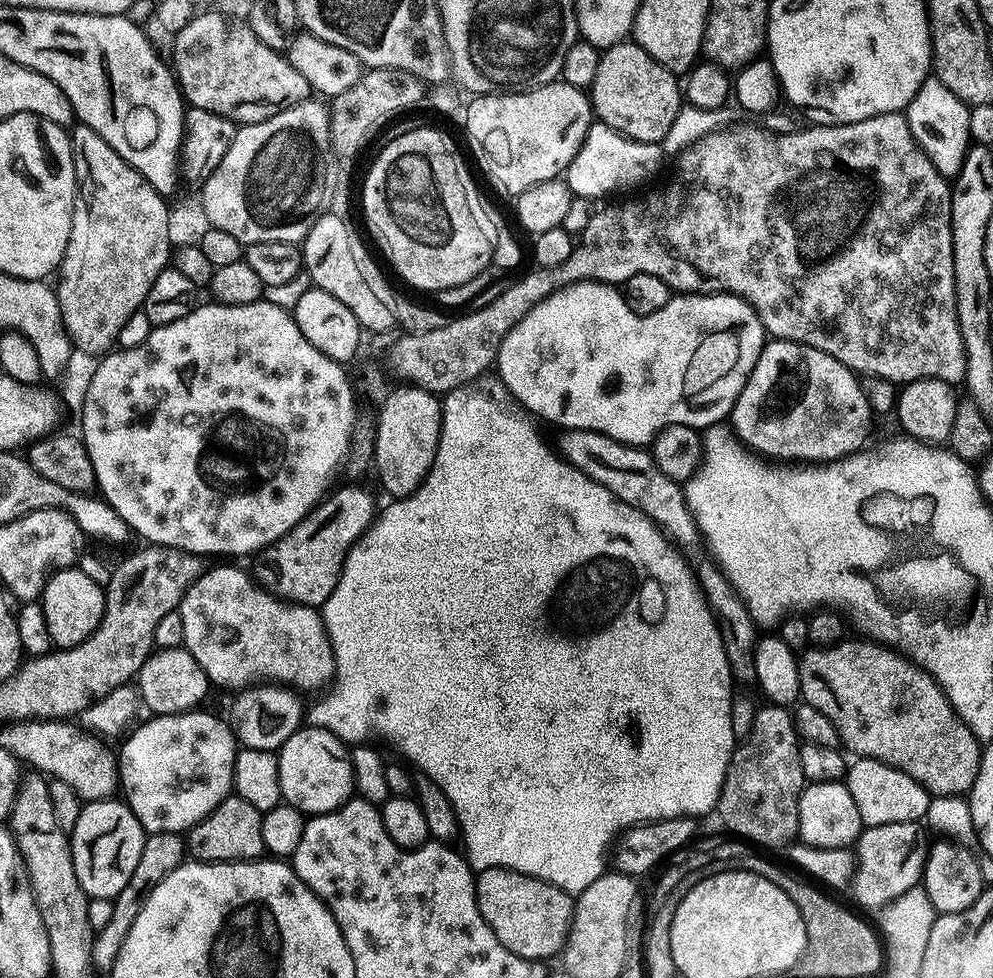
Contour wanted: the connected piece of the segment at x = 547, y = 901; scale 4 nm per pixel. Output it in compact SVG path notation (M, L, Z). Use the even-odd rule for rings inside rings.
M481 868L476 876L476 905L482 918L486 918L490 930L494 930L498 942L502 942L506 950L537 962L547 961L547 956L552 956L555 952L556 955L563 953L572 929L574 900L558 886L515 872L513 868Z

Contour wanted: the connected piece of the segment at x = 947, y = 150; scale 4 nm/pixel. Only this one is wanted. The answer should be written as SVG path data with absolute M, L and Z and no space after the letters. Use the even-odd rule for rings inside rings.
M934 74L922 82L918 94L908 104L906 109L910 134L922 146L924 153L934 162L937 170L946 178L954 178L960 172L960 167L970 145L973 143L970 134L970 108L964 101L943 84Z

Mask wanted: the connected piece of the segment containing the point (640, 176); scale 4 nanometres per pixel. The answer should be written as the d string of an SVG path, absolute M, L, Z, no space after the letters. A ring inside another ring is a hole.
M594 122L588 127L586 138L576 157L570 162L566 179L573 197L593 198L608 196L611 192L624 192L644 184L666 160L666 153L660 144L647 144L631 140L610 126Z

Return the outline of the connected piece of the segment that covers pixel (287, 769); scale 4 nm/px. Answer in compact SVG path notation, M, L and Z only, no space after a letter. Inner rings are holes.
M309 726L297 728L278 749L278 782L283 803L292 804L299 812L319 814L341 808L354 792L352 759L345 741L330 730Z

